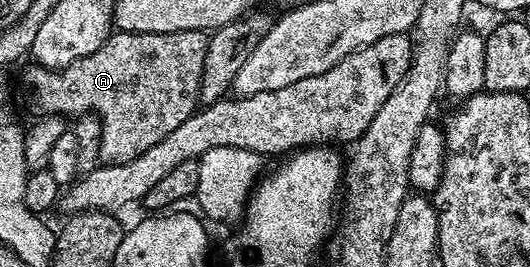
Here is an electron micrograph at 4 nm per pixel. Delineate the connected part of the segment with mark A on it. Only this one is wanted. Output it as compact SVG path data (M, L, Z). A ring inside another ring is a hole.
M124 30L112 32L105 40L105 44L101 44L101 48L97 48L97 52L89 52L89 56L81 56L81 60L73 60L73 64L69 64L60 70L47 70L44 66L31 64L31 67L23 74L23 86L27 89L32 104L39 109L38 113L40 115L57 114L68 116L67 114L71 114L70 116L78 116L90 113L96 114L101 120L100 163L105 166L129 164L129 160L137 160L137 156L141 156L141 152L149 152L149 148L153 148L153 144L157 144L157 140L165 140L165 136L169 136L169 132L173 132L173 128L185 124L185 120L189 120L189 116L195 113L200 105L199 89L201 88L201 76L205 68L207 39L208 35L204 32L125 32Z

